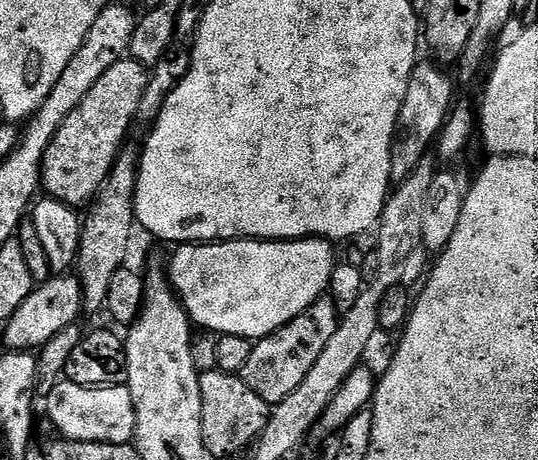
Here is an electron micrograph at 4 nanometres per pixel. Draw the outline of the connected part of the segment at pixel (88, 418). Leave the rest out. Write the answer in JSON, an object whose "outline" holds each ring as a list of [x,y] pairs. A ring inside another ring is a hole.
{"outline":[[[60,382],[45,393],[46,416],[59,437],[80,442],[101,444],[128,444],[134,439],[136,410],[129,388],[89,388],[69,382]]]}

